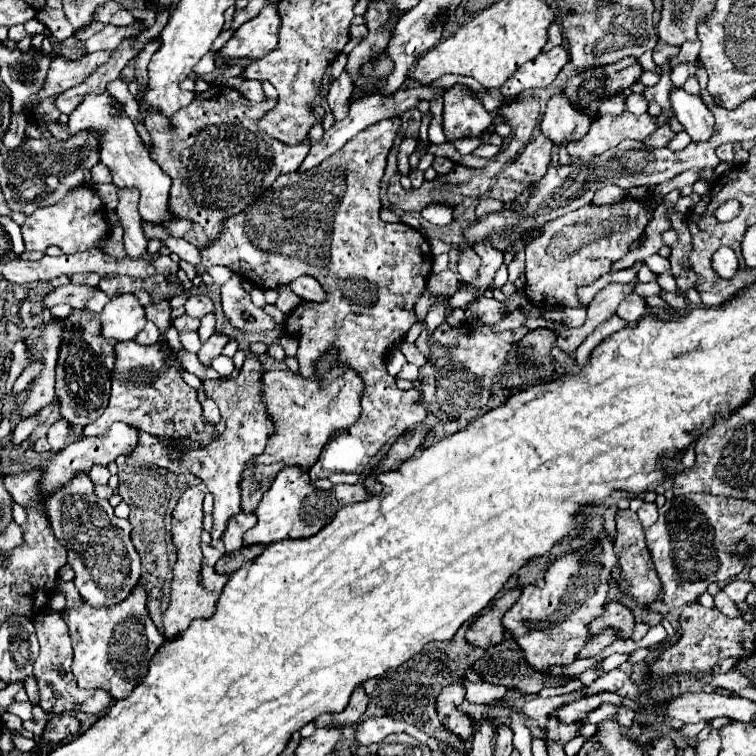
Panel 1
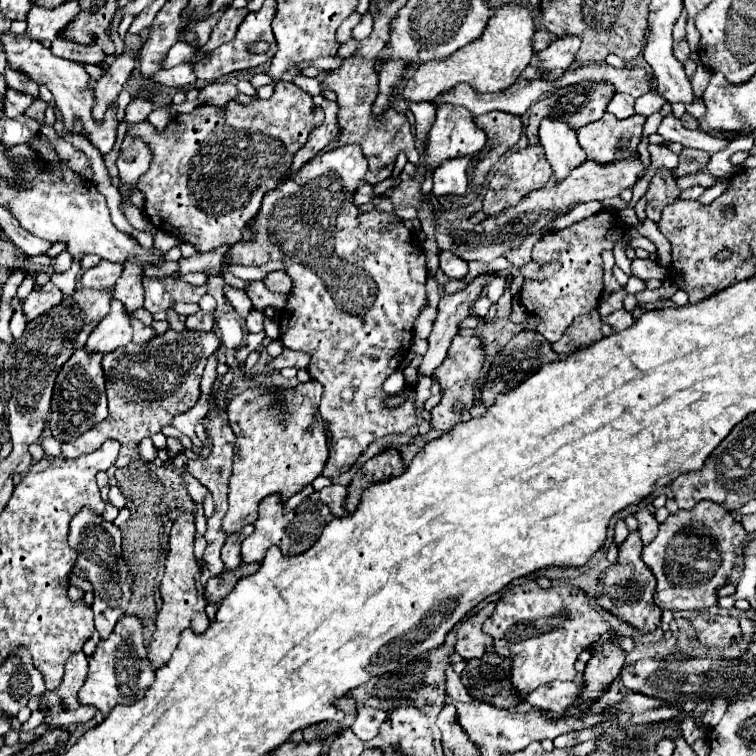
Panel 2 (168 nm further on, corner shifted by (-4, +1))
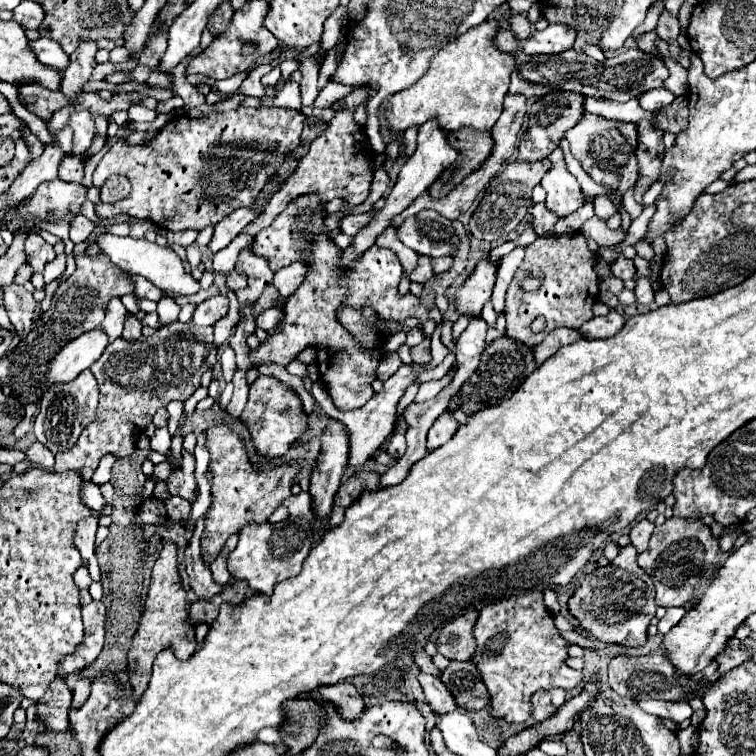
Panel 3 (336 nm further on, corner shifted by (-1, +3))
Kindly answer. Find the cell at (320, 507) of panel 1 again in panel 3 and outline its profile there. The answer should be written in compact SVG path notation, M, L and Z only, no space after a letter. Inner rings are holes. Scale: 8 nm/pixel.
M293 522L279 524L249 524L239 532L237 548L227 558L227 570L235 580L247 582L251 592L255 594L273 594L273 586L281 580L293 578L301 572L301 566L313 548L313 532L311 528L295 526Z

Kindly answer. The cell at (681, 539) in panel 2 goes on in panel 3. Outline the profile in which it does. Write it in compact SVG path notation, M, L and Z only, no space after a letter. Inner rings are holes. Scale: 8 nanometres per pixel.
M669 518L665 520L663 526L655 528L649 540L649 548L637 556L637 562L653 578L657 590L655 604L671 608L671 606L683 606L693 598L695 588L699 586L701 580L705 580L717 556L719 556L719 542L717 538L711 536L709 526L701 524L699 518L691 520Z

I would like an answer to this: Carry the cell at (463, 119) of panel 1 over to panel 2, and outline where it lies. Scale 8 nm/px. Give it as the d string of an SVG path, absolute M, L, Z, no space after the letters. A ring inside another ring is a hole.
M454 104L436 106L436 122L428 132L428 140L424 156L426 168L436 168L448 158L474 154L486 144L484 130L476 126L472 112Z

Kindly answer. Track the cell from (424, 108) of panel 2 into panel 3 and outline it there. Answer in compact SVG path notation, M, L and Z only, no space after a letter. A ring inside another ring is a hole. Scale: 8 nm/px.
M407 130L405 134L403 134L403 138L401 138L401 146L403 146L403 156L411 156L413 152L415 152L415 142L417 140L417 132L415 130Z

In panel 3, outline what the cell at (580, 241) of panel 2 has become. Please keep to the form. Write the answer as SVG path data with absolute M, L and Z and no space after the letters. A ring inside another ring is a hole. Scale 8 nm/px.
M569 232L561 236L545 236L537 238L533 244L525 248L525 258L521 268L517 268L505 296L505 320L507 320L507 336L523 342L525 346L539 344L551 330L555 328L581 328L585 322L593 318L593 304L599 294L599 278L593 268L595 256L587 248L587 240L581 232ZM527 268L533 274L543 274L545 284L535 292L523 292L519 288L519 280L527 274ZM535 318L545 318L545 330L533 332L529 326Z

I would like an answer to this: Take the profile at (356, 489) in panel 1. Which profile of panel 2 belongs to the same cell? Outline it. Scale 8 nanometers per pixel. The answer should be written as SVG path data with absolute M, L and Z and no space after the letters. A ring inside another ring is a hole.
M338 484L326 486L326 488L322 488L310 496L310 500L314 500L314 502L318 502L318 500L326 502L332 508L334 516L348 516L348 510L344 508L346 498L348 498L348 488L338 486Z

